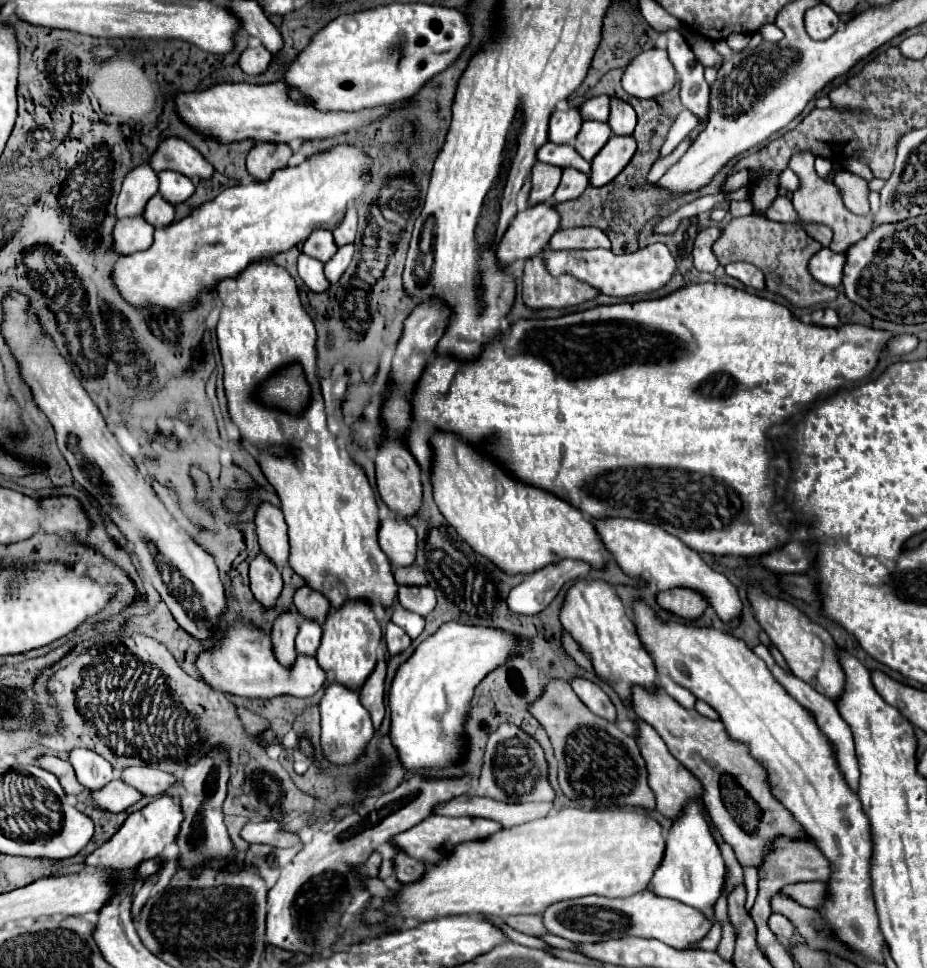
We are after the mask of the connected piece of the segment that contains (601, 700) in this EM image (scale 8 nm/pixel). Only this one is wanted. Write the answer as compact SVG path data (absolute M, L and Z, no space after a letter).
M574 679L572 689L592 713L600 715L602 719L608 719L610 723L616 723L616 707L612 705L610 697L596 683L588 679Z

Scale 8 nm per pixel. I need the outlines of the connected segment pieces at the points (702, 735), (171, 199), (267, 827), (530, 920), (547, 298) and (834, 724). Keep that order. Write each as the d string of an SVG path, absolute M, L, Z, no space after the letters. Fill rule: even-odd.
M636 687L632 691L632 705L636 705L636 715L658 731L670 753L702 781L706 809L724 841L732 845L742 867L760 869L764 855L772 851L774 841L780 837L810 841L792 813L786 813L780 799L776 799L772 783L768 781L768 771L748 753L748 745L728 737L722 721L712 721L698 711L680 707L664 689L652 695ZM726 777L734 781L726 781Z
M160 171L158 179L160 179L160 195L172 205L186 201L194 193L194 183L182 173Z
M262 821L262 823L248 823L242 833L240 833L248 843L262 843L270 845L274 849L284 849L284 847L298 847L302 845L302 839L298 833L282 829L276 821Z
M514 915L514 917L506 919L506 925L510 925L512 929L516 929L520 933L526 933L526 935L536 935L536 937L548 935L540 915Z
M534 257L524 263L524 279L522 279L522 297L524 303L532 309L564 309L570 305L578 305L596 297L598 291L584 281L578 281L570 275L552 277L540 257Z
M756 645L754 649L752 649L766 665L768 665L768 669L770 669L770 673L780 681L780 685L784 685L784 689L788 689L788 693L792 695L792 697L796 697L796 701L800 701L800 705L804 705L806 709L810 709L812 713L814 713L814 717L816 717L816 723L818 723L818 727L822 729L822 733L832 741L832 745L836 747L836 759L838 759L838 765L840 765L840 769L842 769L842 775L844 775L844 779L846 779L846 783L848 783L848 787L856 793L858 791L858 777L860 777L860 771L858 771L858 761L856 761L856 747L854 747L854 737L852 737L852 731L850 731L850 725L842 719L842 715L838 713L838 709L836 709L836 705L830 701L830 699L826 699L824 695L820 695L820 693L816 693L808 683L804 683L804 681L800 681L798 677L794 677L794 675L788 675L788 673L784 673L778 665L776 665L776 661L772 659L772 655L770 655L770 651L764 647L764 645Z

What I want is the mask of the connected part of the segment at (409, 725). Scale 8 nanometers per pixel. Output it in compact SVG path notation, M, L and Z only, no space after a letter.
M444 623L434 635L424 639L414 655L400 665L396 677L390 687L390 739L398 751L400 763L406 771L420 771L420 769L442 769L456 763L466 751L464 739L464 725L468 721L470 703L474 697L476 685L496 667L504 665L512 657L522 657L530 649L528 637L510 635L504 629L496 627L480 627L480 625L460 625L460 623Z

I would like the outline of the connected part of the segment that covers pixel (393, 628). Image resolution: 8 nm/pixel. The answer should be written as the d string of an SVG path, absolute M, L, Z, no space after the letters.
M388 623L384 639L386 639L386 645L388 645L388 653L390 653L390 655L402 653L402 651L408 649L410 643L412 643L410 637L408 637L398 625L394 625L394 623Z

